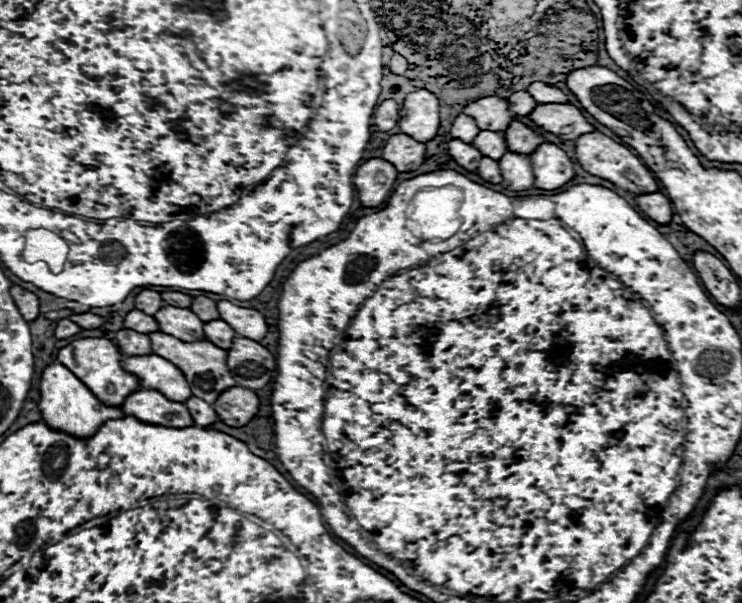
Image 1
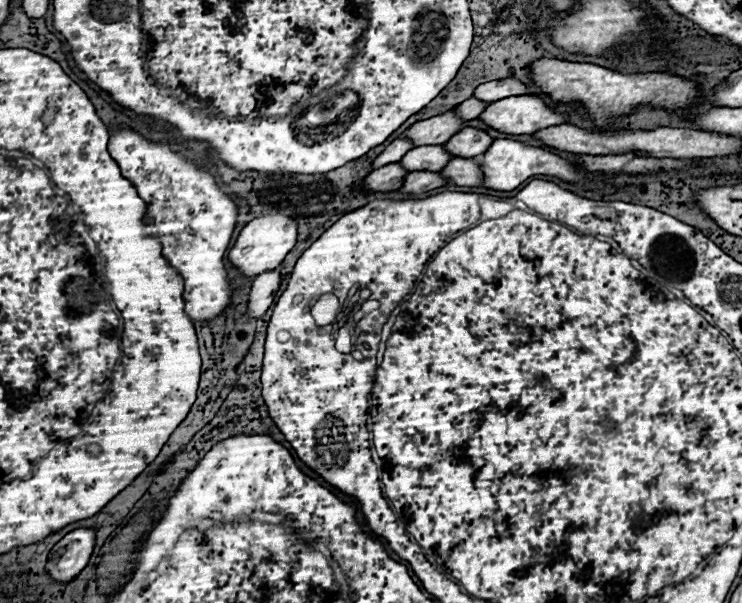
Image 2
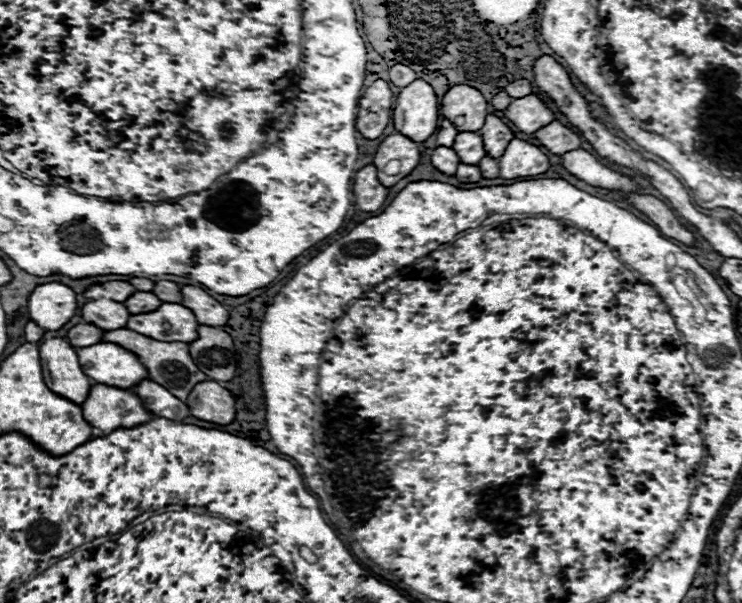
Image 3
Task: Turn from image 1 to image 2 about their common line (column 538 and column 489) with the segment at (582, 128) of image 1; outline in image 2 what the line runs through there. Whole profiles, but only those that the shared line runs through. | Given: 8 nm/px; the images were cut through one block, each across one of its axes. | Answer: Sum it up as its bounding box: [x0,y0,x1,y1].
[480,96,566,134]

